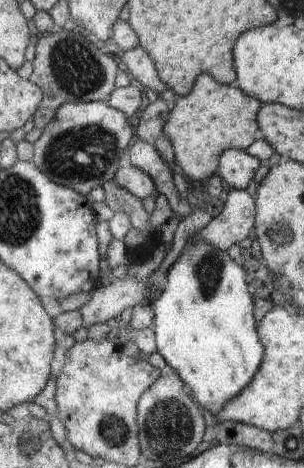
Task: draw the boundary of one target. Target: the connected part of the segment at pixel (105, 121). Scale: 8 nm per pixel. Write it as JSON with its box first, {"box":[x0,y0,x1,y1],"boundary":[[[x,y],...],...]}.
{"box":[31,101,132,198],"boundary":[[[101,101],[65,103],[33,141],[31,160],[46,177],[54,177],[58,185],[86,198],[92,189],[113,181],[118,167],[128,164],[126,153],[130,139],[132,126],[117,109]]]}

